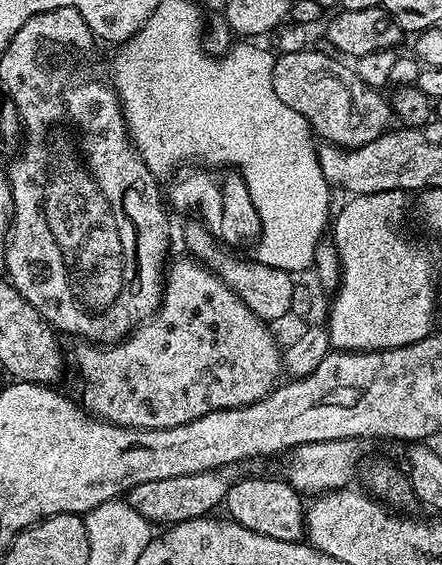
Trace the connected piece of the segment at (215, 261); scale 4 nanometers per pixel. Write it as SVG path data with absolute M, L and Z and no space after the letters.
M193 221L184 230L185 251L193 259L207 265L222 278L260 320L273 322L272 320L280 320L291 313L293 298L296 295L293 282L295 279L291 273L258 263L252 258L244 260L224 254L225 249L220 245L219 239L213 236L201 221Z

